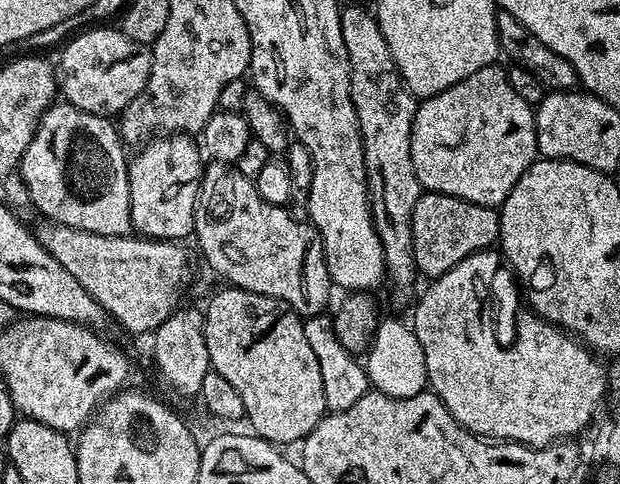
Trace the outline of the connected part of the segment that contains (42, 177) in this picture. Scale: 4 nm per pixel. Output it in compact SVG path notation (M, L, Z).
M53 104L40 118L40 127L30 140L30 148L22 156L18 174L24 177L28 198L41 210L45 219L61 222L70 228L94 232L102 236L128 234L132 230L130 216L129 159L124 158L126 147L120 140L120 131L103 114L91 114L77 106Z

